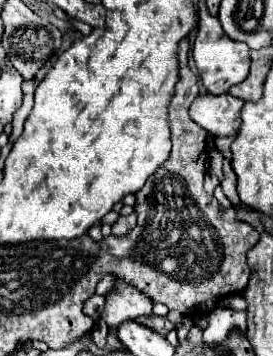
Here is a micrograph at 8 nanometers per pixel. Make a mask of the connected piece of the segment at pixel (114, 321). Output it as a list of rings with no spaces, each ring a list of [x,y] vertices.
[[[118,280],[116,290],[106,296],[106,306],[102,310],[100,320],[104,320],[108,328],[118,328],[124,320],[150,316],[152,306],[154,306],[152,298],[148,298],[140,290],[134,290],[134,286]]]

